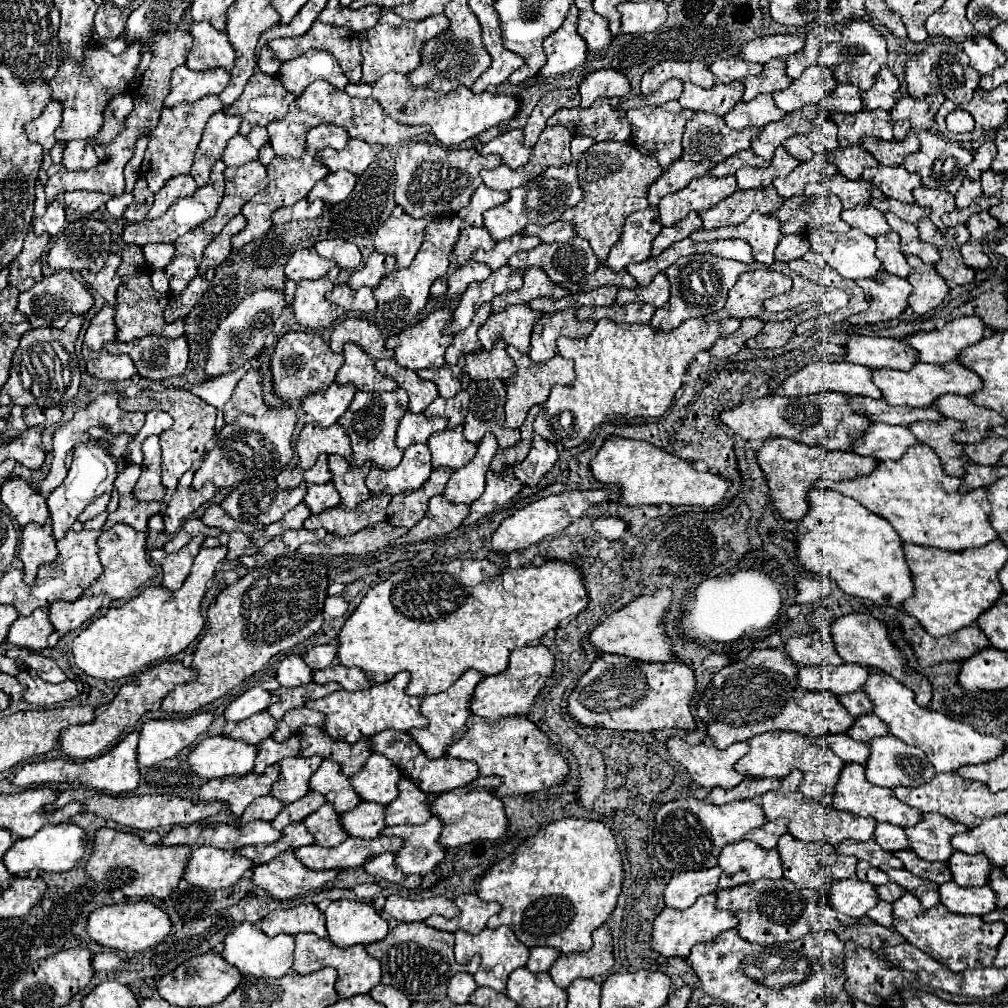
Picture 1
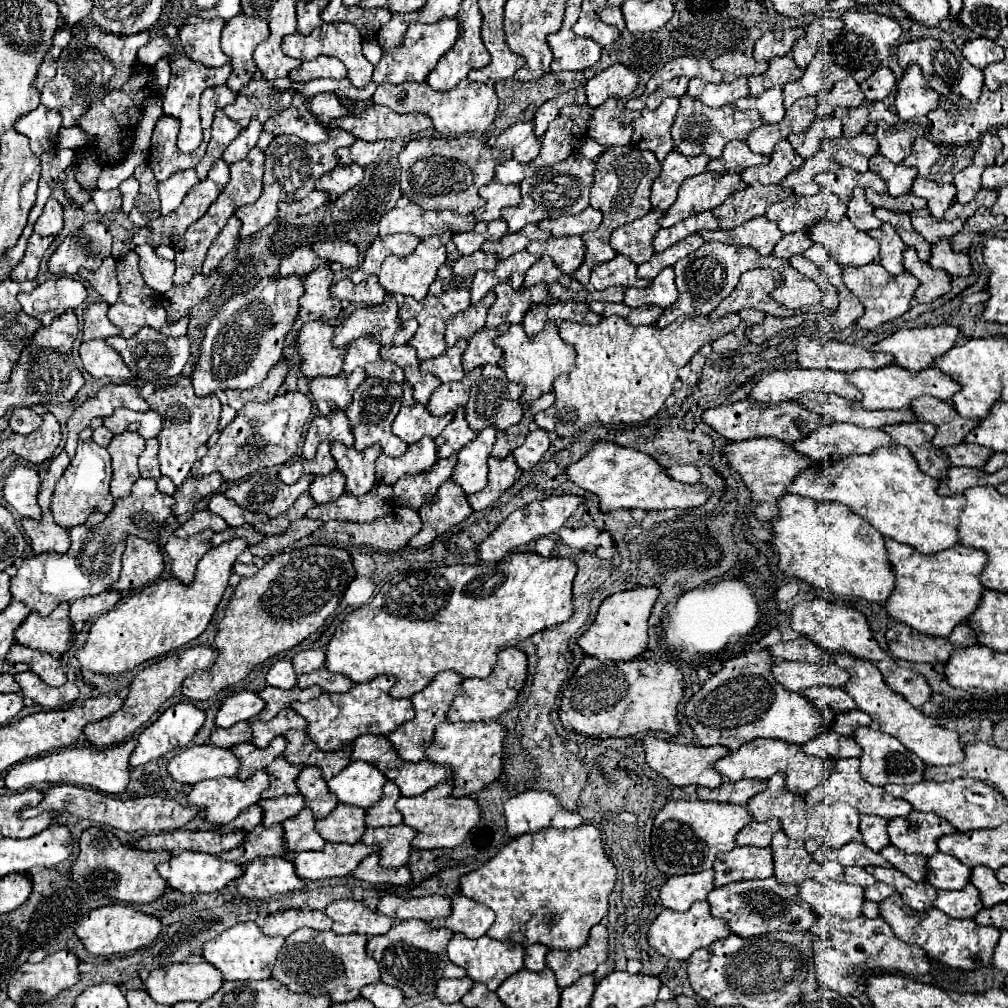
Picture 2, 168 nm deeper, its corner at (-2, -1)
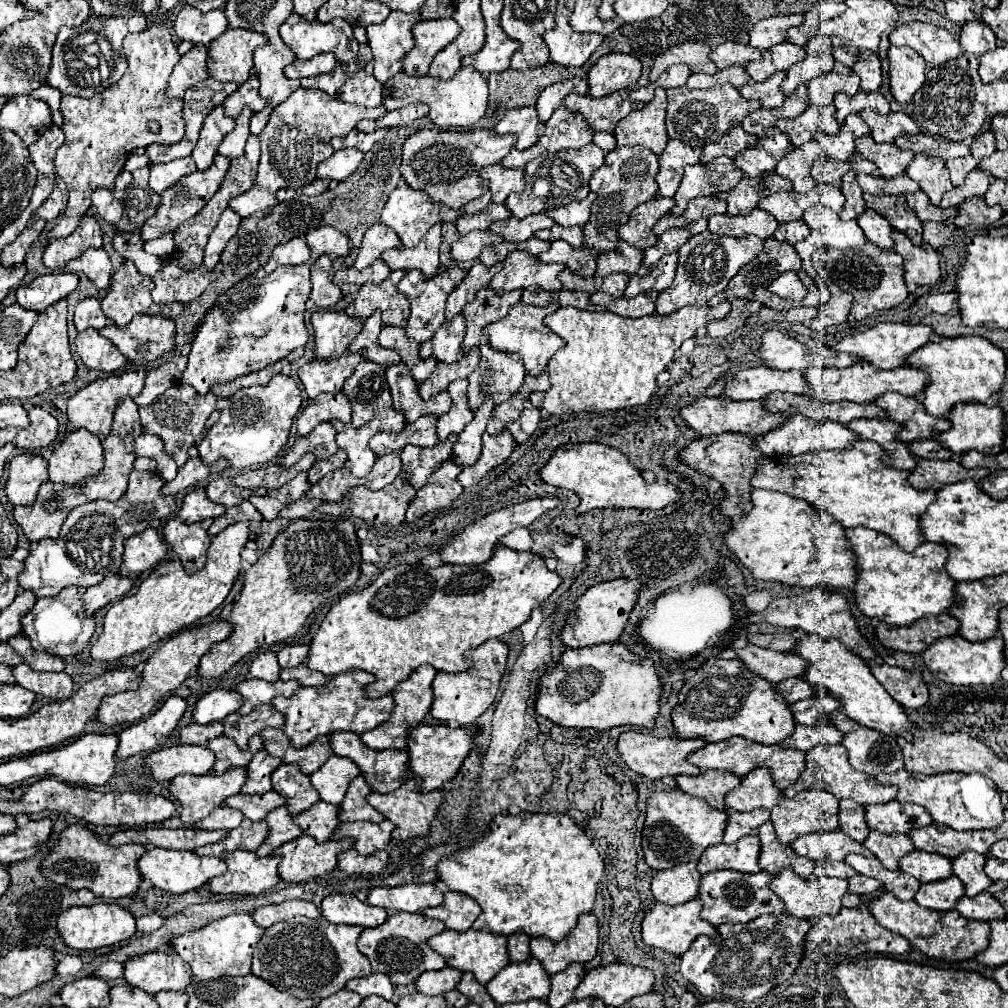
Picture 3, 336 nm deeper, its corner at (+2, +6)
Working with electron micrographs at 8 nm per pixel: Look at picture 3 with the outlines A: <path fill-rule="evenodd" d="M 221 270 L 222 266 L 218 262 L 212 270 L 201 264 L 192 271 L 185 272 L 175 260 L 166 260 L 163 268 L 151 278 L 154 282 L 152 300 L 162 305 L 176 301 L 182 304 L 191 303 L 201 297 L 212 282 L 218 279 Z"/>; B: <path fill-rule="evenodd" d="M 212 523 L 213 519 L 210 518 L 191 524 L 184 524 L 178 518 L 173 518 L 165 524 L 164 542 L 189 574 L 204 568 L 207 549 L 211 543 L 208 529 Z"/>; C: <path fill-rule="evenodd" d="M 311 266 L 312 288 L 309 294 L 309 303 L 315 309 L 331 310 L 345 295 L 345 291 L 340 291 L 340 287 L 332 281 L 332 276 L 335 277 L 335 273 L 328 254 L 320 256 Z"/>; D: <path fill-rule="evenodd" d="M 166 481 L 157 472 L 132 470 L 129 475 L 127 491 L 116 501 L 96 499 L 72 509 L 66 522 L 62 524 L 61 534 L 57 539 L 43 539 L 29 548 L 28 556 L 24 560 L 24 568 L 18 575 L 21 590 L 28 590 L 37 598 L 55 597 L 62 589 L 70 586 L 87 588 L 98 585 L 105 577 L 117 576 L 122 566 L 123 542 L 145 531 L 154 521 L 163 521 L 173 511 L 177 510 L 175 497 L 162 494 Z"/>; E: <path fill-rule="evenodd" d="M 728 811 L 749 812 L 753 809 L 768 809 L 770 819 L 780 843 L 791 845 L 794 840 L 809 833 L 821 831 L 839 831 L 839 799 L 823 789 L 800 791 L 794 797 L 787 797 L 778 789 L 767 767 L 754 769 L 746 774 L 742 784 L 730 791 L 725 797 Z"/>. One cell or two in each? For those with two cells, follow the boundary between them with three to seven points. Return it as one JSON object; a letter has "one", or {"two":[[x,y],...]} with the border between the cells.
{"A":"one","B":"one","C":"one","D":"one","E":"one"}

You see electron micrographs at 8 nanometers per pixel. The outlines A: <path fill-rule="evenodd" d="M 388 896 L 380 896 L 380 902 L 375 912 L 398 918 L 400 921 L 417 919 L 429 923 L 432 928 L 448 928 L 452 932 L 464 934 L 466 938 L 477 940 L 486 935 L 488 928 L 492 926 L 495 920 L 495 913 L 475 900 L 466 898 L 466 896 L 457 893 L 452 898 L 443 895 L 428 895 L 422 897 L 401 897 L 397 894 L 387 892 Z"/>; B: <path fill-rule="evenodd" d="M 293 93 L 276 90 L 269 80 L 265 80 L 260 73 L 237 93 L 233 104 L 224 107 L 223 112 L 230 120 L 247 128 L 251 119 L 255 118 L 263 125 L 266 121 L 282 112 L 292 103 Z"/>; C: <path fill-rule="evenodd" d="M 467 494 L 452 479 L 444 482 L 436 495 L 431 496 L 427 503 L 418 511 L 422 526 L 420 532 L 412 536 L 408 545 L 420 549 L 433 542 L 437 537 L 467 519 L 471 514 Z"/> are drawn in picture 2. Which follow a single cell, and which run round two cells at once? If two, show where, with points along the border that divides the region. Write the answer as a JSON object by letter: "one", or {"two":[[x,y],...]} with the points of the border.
{"A":{"two":[[451,898],[451,911],[448,915],[446,917],[436,917],[430,922]]},"B":"one","C":"one"}

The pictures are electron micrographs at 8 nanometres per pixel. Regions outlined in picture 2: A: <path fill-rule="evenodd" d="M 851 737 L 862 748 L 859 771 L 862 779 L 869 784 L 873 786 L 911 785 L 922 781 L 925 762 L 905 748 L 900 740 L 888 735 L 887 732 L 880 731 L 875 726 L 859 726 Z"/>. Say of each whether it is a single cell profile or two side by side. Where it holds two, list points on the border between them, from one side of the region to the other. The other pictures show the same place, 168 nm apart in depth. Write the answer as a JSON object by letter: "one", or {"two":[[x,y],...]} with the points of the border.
{"A":"one"}

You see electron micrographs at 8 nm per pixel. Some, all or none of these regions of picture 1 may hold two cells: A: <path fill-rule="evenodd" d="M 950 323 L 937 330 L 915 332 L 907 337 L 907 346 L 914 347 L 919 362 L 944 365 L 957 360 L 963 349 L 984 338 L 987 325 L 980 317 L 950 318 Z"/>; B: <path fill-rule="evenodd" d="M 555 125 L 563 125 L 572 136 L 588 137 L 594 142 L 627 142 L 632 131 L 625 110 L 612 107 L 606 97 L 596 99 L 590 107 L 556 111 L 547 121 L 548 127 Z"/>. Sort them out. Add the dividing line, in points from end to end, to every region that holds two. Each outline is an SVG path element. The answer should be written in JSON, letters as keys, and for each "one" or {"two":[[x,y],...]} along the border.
{"A":"one","B":"one"}

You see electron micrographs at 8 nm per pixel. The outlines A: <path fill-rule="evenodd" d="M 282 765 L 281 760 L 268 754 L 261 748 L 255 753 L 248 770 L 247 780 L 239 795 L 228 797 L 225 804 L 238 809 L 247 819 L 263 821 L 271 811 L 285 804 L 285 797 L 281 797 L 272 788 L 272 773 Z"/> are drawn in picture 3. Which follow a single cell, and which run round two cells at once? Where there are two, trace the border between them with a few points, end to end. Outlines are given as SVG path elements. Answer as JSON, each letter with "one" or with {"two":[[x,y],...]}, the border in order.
{"A":{"two":[[272,790],[256,794],[240,792]]}}

